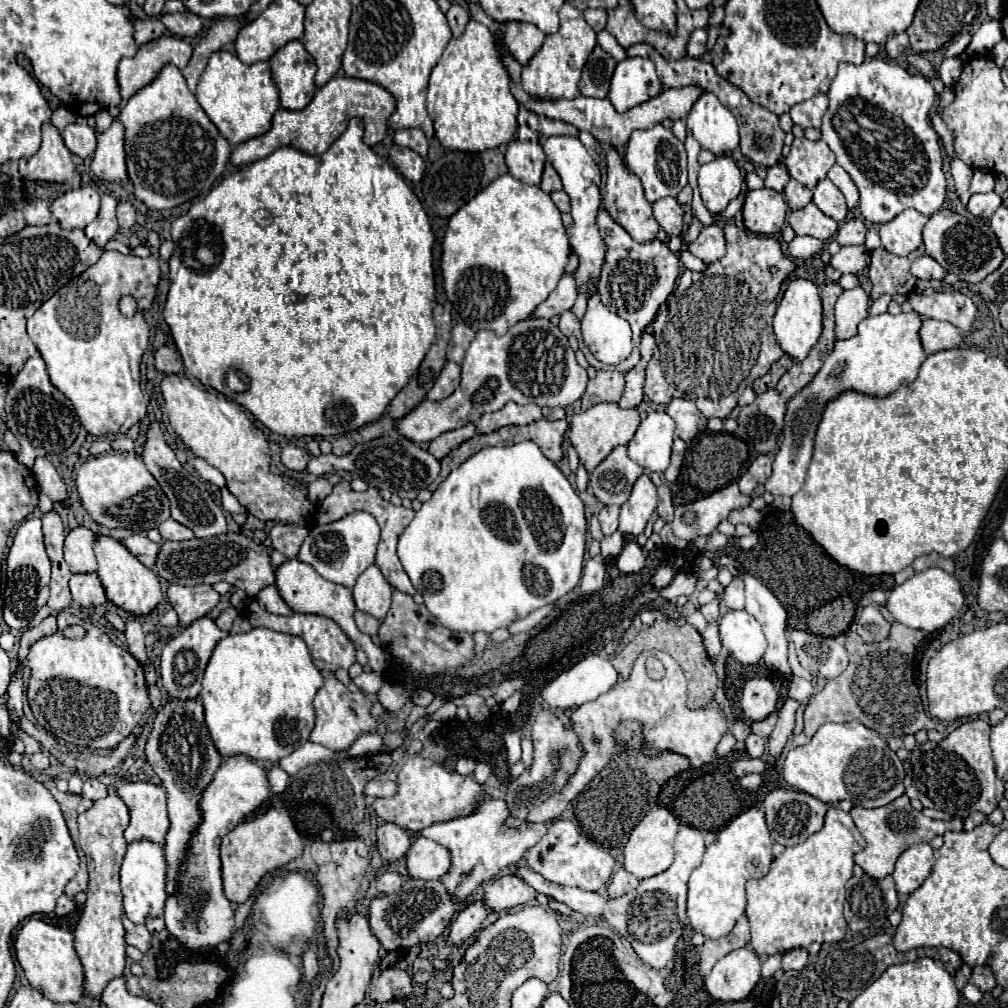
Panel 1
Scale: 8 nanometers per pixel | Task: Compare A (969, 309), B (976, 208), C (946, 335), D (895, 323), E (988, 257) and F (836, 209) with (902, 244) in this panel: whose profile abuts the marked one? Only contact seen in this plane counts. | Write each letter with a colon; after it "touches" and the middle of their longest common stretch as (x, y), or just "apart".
A: apart
B: apart
C: apart
D: apart
E: touches (922, 230)
F: apart

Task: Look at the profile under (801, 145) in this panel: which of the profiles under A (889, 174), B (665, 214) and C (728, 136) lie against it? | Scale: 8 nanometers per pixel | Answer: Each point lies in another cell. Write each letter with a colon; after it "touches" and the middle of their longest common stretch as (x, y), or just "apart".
A: touches (830, 149)
B: apart
C: apart

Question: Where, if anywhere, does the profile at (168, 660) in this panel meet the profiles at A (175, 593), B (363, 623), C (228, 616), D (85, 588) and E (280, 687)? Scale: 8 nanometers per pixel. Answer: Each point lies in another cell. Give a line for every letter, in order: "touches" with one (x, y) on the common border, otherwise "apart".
A: touches (193, 620)
B: apart
C: touches (220, 628)
D: apart
E: touches (208, 661)

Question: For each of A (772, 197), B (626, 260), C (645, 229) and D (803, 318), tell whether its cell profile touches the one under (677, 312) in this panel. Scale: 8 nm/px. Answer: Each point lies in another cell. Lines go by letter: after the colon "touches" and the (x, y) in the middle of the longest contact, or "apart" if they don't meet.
A: touches (758, 233)
B: touches (672, 291)
C: apart
D: touches (774, 331)

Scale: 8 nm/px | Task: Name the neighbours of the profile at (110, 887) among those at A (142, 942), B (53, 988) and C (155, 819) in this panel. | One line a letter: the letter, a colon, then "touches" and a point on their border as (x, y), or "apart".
A: touches (124, 930)
B: touches (81, 963)
C: touches (129, 816)

